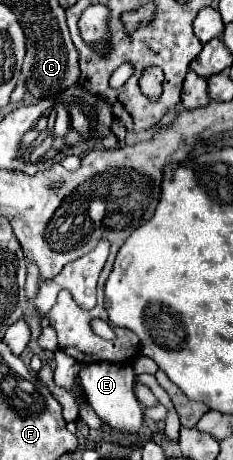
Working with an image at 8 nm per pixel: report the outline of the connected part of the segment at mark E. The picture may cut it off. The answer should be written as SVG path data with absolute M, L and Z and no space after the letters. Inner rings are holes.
M84 363L80 369L80 383L86 395L86 401L92 405L92 409L98 413L98 417L112 427L112 431L136 437L142 429L144 415L142 415L142 405L138 403L134 395L134 371L132 365L116 365L116 363ZM128 423L128 425L124 425ZM130 431L130 433L126 433Z

